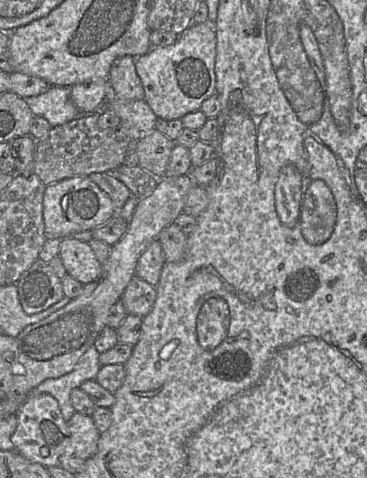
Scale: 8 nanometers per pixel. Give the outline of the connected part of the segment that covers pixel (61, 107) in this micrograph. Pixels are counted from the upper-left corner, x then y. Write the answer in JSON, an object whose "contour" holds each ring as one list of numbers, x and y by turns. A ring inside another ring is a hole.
{"contour":[[50,86,37,95,23,98,35,116,44,117,51,127,62,125,79,115,70,97,71,87]]}

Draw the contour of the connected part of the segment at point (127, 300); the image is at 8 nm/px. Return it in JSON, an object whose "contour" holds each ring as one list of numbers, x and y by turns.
{"contour":[[134,275,126,286,120,301,127,314,145,316,156,299,155,287]]}

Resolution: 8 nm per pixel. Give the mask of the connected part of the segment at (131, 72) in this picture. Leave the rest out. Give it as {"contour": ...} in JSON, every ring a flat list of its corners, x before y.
{"contour":[[124,55,116,58,108,75,110,94,127,100,143,100,144,89,135,69,135,58]]}

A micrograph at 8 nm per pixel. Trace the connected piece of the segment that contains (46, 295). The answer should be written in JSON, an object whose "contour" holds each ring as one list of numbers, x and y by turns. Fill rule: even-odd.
{"contour":[[40,258,21,274,15,285,21,306,27,314,45,310,64,297,61,279]]}

